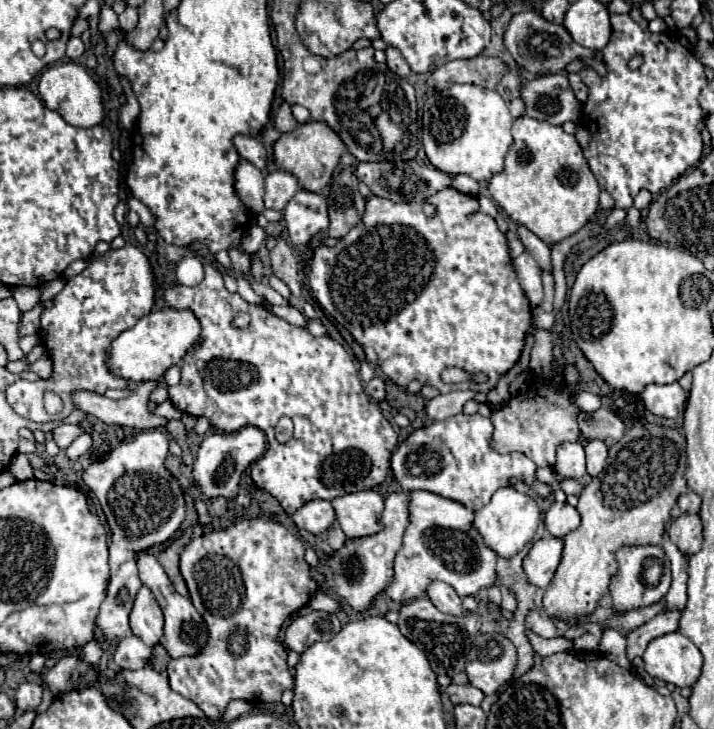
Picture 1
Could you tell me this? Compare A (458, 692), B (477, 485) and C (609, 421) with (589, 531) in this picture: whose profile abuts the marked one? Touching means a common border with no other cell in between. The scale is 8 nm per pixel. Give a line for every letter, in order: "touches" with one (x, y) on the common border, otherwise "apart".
A: apart
B: apart
C: touches (620, 439)

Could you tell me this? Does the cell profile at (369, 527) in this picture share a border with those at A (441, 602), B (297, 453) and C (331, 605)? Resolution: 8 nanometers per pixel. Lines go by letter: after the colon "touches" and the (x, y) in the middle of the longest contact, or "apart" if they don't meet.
A: apart
B: touches (352, 492)
C: apart

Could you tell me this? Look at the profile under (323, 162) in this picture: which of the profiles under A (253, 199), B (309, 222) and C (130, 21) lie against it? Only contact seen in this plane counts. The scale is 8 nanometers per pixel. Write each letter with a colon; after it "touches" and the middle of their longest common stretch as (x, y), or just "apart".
A: apart
B: touches (309, 190)
C: apart

